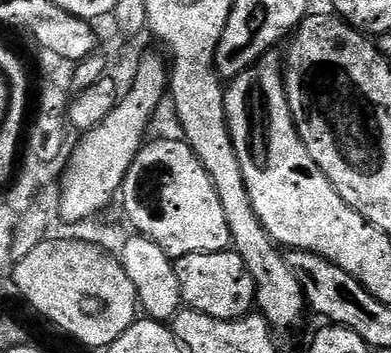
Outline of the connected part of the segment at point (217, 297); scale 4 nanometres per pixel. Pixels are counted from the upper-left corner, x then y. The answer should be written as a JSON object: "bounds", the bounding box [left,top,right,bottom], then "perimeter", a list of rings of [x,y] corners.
{"bounds":[175,251,257,321],"perimeter":[[[226,251],[178,257],[175,268],[181,288],[181,299],[188,308],[203,315],[211,315],[211,319],[224,321],[238,321],[254,308],[257,299],[255,283],[251,279],[251,271],[247,271],[243,259],[239,259],[237,253]]]}

